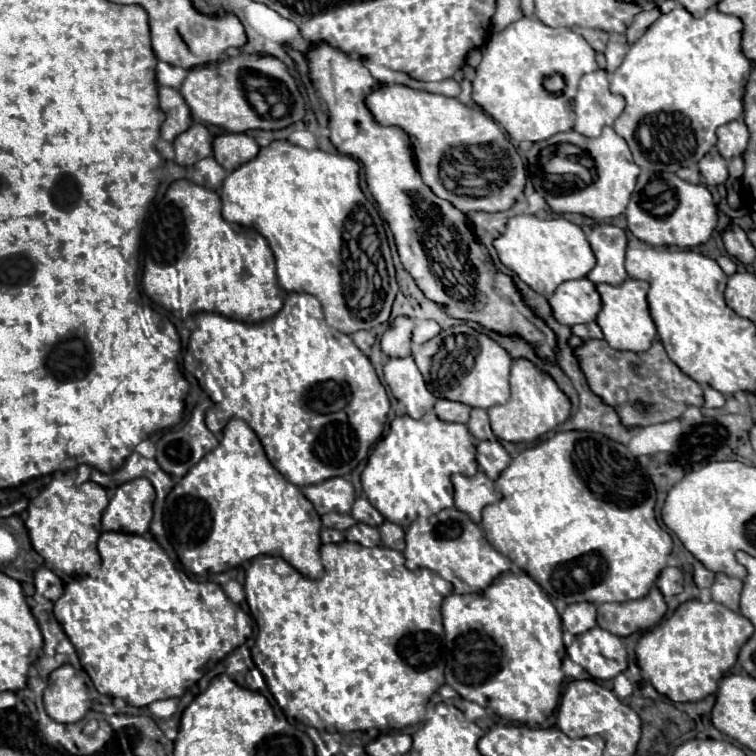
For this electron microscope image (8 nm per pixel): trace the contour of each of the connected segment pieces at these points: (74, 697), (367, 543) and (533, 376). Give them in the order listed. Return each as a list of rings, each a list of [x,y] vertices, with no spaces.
[[[62,665],[50,673],[48,685],[44,689],[46,713],[56,723],[76,723],[80,721],[90,705],[92,681],[86,672],[76,670],[72,665]]]
[[[356,523],[346,531],[346,539],[360,543],[364,547],[378,547],[380,545],[380,533],[376,527],[370,527],[366,523]]]
[[[516,359],[512,363],[510,389],[512,389],[512,395],[510,395],[508,403],[488,409],[492,431],[502,441],[534,443],[538,437],[552,431],[554,427],[558,427],[560,423],[564,423],[570,417],[568,397],[558,389],[558,385],[552,381],[550,375],[542,373],[526,359]]]

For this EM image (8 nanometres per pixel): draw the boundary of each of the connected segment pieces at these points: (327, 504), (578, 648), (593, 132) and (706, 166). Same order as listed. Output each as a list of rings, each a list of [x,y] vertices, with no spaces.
[[[334,477],[334,479],[326,479],[318,485],[302,487],[302,493],[312,501],[314,509],[320,515],[330,513],[330,511],[348,513],[356,499],[352,483],[344,477]]]
[[[600,627],[576,635],[568,647],[568,657],[582,665],[592,679],[602,681],[614,679],[628,667],[628,653],[622,639]]]
[[[596,69],[592,73],[586,73],[580,79],[578,95],[574,97],[574,113],[576,113],[574,131],[582,133],[584,137],[598,137],[602,127],[612,125],[620,117],[622,111],[624,111],[624,97],[610,93],[610,89],[608,89],[608,71],[606,69]]]
[[[716,147],[702,157],[698,167],[700,167],[702,181],[706,185],[722,185],[728,179],[728,163],[726,159],[722,159],[722,155],[718,155]]]

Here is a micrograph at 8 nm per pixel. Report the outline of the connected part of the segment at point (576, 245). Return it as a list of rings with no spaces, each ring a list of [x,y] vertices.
[[[552,214],[549,218],[536,215],[510,217],[506,231],[494,239],[494,247],[500,261],[544,297],[550,297],[564,281],[584,279],[596,263],[584,231],[557,214]]]

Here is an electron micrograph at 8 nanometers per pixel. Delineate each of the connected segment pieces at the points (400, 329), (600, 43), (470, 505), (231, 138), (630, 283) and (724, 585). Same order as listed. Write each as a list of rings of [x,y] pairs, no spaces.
[[[398,317],[392,321],[388,331],[382,335],[382,351],[388,357],[408,357],[410,355],[410,337],[414,323],[406,317]]]
[[[576,27],[574,31],[576,31],[578,35],[582,35],[582,37],[590,43],[590,47],[592,47],[594,51],[598,51],[598,53],[604,51],[604,47],[606,47],[606,39],[608,39],[608,33],[598,31],[598,29],[582,29],[582,27]]]
[[[478,471],[474,477],[452,475],[452,485],[456,491],[454,507],[466,513],[476,525],[480,525],[482,509],[500,499],[500,495],[494,491],[494,481],[488,479],[482,471]]]
[[[224,133],[214,139],[214,159],[230,173],[258,155],[258,143],[244,133]]]
[[[626,279],[622,285],[598,285],[598,293],[602,297],[602,311],[596,317],[596,323],[600,325],[606,343],[612,349],[618,351],[648,351],[652,341],[656,339],[656,325],[648,311],[648,283]]]
[[[724,573],[716,575],[716,581],[712,585],[712,599],[726,605],[732,611],[740,611],[738,609],[738,601],[740,601],[740,591],[742,591],[742,581],[740,579],[732,579]]]

